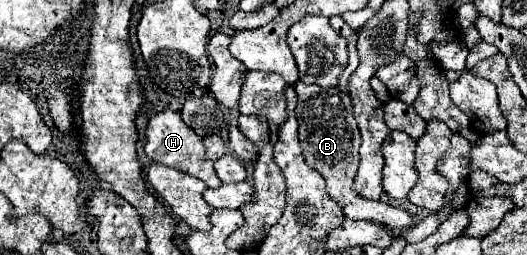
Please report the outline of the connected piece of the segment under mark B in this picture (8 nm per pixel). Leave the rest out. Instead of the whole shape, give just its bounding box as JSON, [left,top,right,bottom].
[294,81,414,231]

